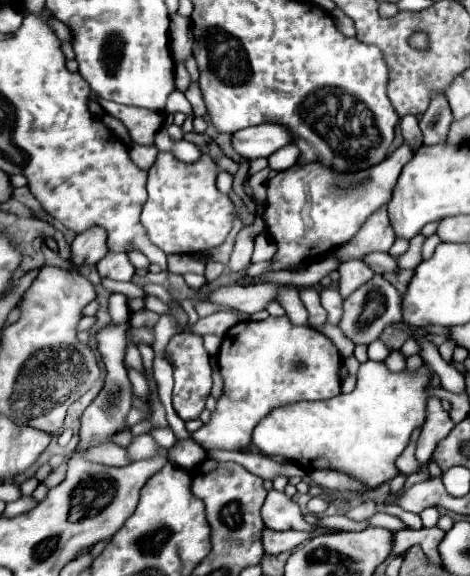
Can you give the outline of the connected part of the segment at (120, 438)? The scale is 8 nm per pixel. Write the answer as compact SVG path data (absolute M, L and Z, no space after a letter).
M124 428L118 433L112 435L108 443L113 442L119 445L120 447L126 448L131 443L132 439L133 439L133 435L130 429Z

